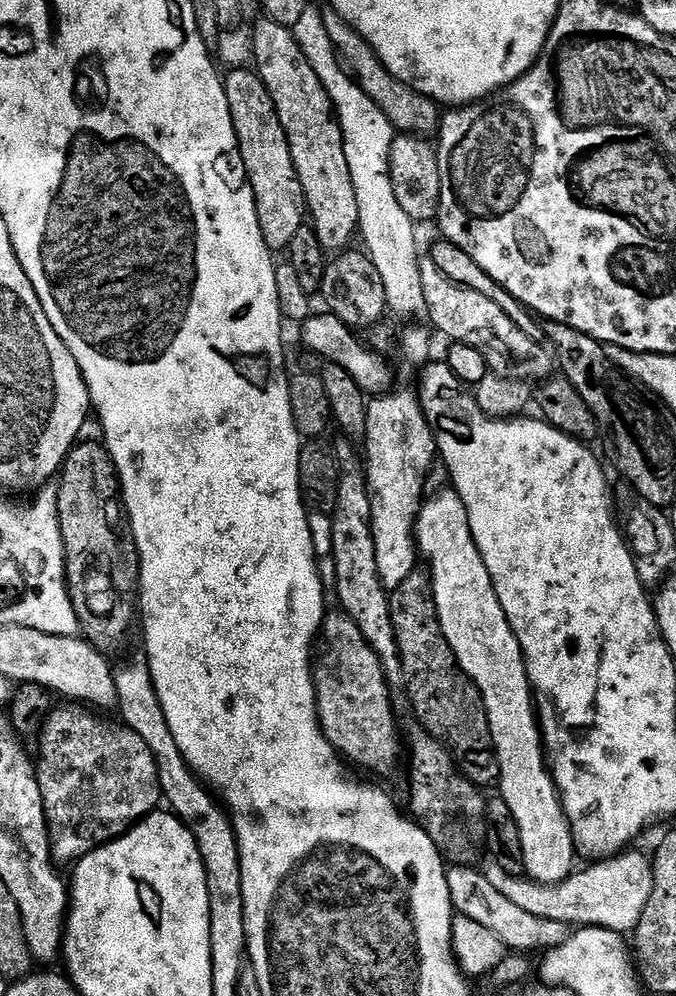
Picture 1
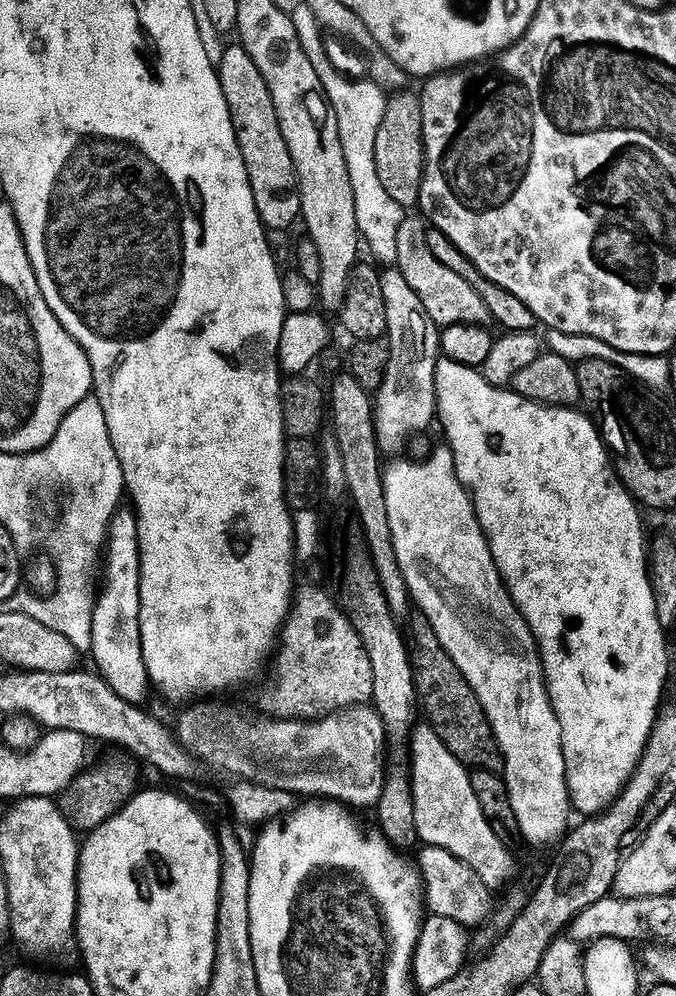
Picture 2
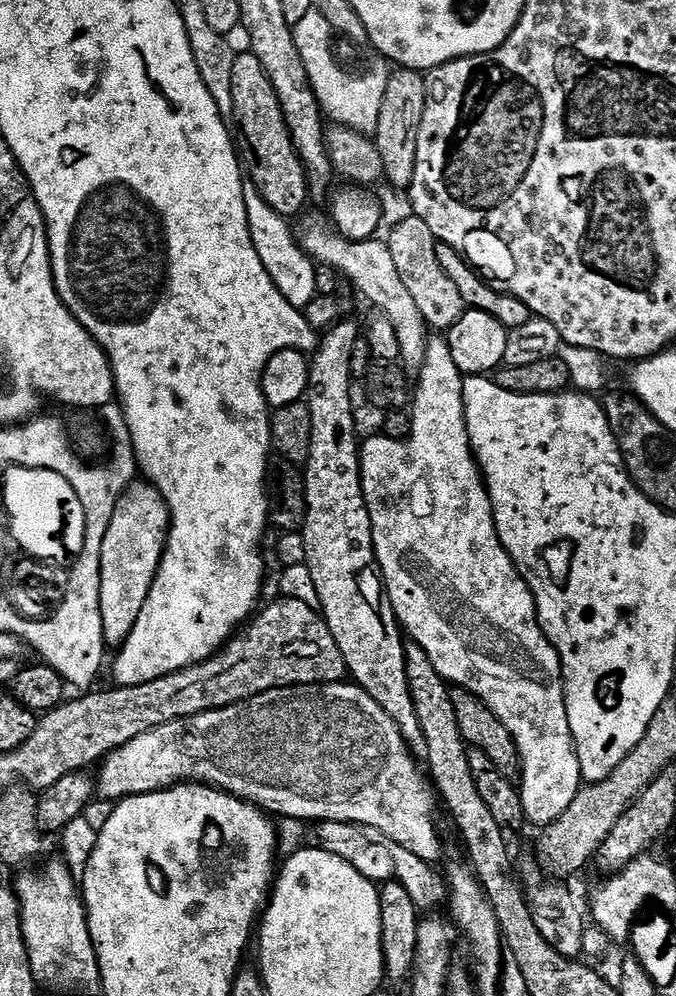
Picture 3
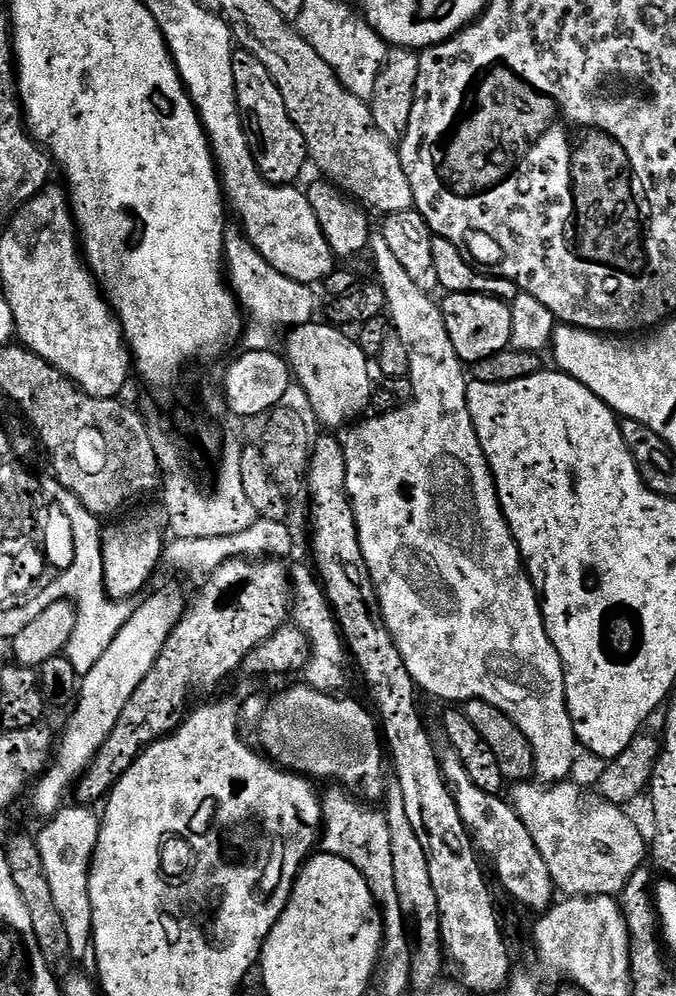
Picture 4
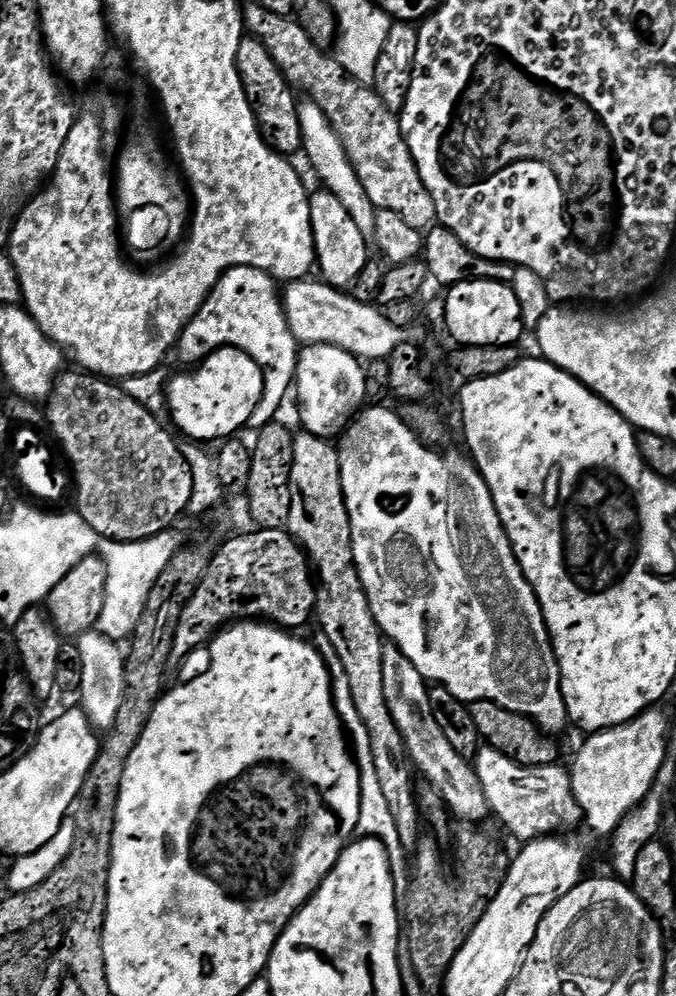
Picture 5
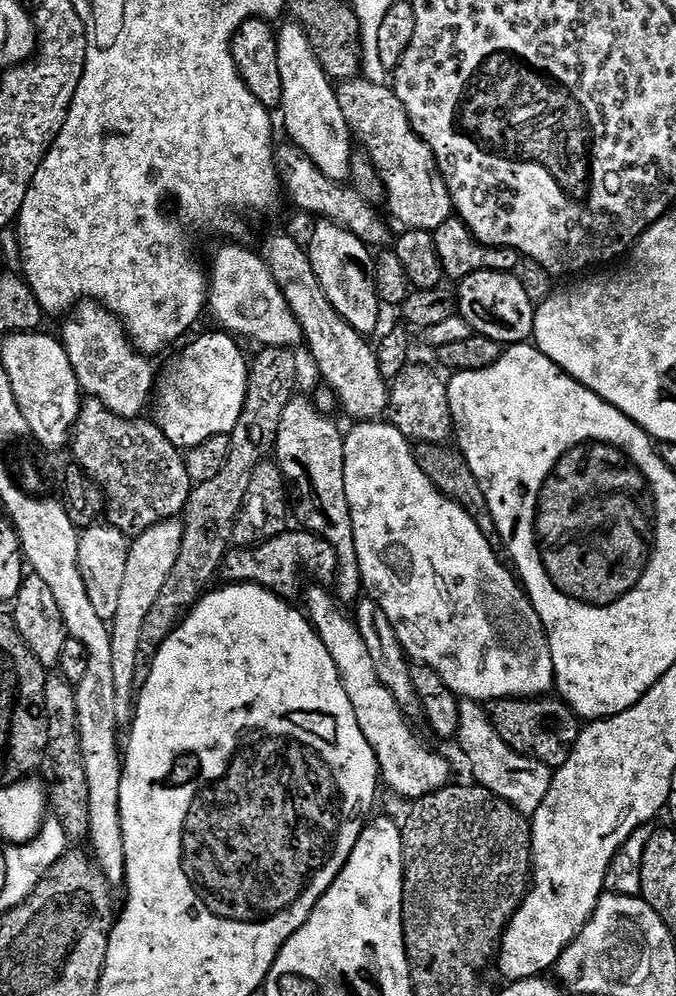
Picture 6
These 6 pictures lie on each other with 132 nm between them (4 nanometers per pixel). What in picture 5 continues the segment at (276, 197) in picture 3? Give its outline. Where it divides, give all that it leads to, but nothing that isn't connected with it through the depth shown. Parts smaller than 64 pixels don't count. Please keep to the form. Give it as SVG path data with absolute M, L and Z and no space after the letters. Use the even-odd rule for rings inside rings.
M254 38L241 39L236 55L236 69L246 90L246 98L256 115L256 125L264 135L264 141L281 154L299 153L304 147L300 125L302 108L301 105L296 105L297 93L282 74L278 62L270 58L270 50L266 50L266 46L262 46L262 42Z

